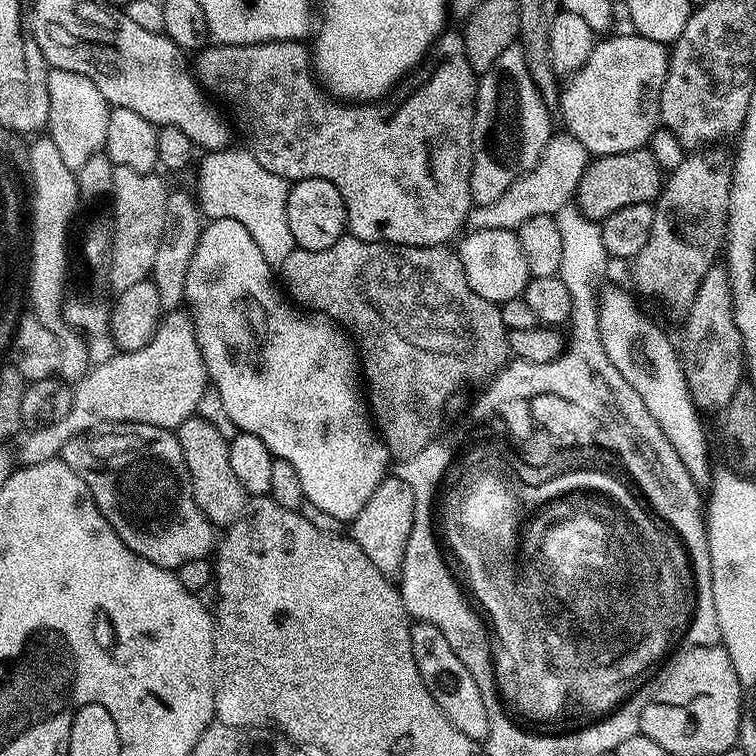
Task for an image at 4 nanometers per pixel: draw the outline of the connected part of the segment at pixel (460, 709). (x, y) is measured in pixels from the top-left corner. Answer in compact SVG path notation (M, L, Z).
M413 623L410 650L414 654L418 674L422 674L422 682L426 690L430 690L434 702L438 702L442 714L446 714L448 721L458 730L462 730L466 738L477 742L487 741L490 718L486 718L486 705L482 703L482 694L470 670L462 666L462 661L458 658L458 654L454 654L449 640L442 635L442 630L438 630L438 626Z

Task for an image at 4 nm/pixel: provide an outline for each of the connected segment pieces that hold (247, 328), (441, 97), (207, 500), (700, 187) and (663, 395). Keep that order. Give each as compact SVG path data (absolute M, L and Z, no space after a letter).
M208 220L201 227L198 246L194 250L194 258L190 258L190 270L186 274L184 298L187 311L194 322L198 346L206 362L209 381L220 391L224 412L232 419L233 429L249 432L262 438L262 442L266 442L266 446L275 459L290 462L290 466L298 470L298 478L302 478L302 490L307 503L318 506L318 510L326 510L326 514L331 514L332 517L342 522L351 522L362 510L362 506L370 502L370 494L374 494L374 490L378 490L385 476L389 475L390 457L388 447L384 445L379 431L374 427L370 405L362 391L362 364L348 333L330 317L322 316L319 312L305 310L290 302L289 297L278 287L273 265L268 264L262 250L258 250L258 242L250 238L250 230L246 230L242 222L233 220Z
M445 30L440 33L436 38L435 44L428 49L428 55L426 59L409 75L407 78L400 81L399 85L392 89L383 100L373 100L371 102L341 102L328 95L324 91L319 80L314 75L314 69L312 66L312 54L307 43L299 40L279 40L278 42L262 42L261 44L251 44L250 46L226 46L225 44L209 43L207 46L200 49L194 56L194 75L196 77L196 83L200 85L201 89L205 93L211 94L213 97L221 96L224 99L226 107L232 111L232 116L236 119L238 127L244 131L244 136L248 139L246 143L247 151L254 154L254 158L258 158L258 162L262 162L262 166L266 166L266 170L270 170L270 174L278 174L283 180L289 182L295 182L298 180L305 180L306 178L322 178L323 180L329 180L330 183L338 190L338 194L342 194L342 202L346 206L346 214L348 215L347 231L351 235L356 236L360 240L366 242L378 242L379 244L401 244L402 246L418 246L419 248L425 248L426 246L434 246L435 244L447 245L448 239L455 234L461 227L462 229L468 223L468 211L474 207L472 203L472 128L476 125L476 90L478 87L478 73L470 66L470 62L466 58L466 46L464 45L463 35L459 31L451 32L451 30Z
M197 414L186 418L186 422L179 424L174 431L178 446L182 446L182 458L186 458L186 466L190 470L192 493L198 510L206 514L212 525L230 526L244 516L244 509L248 507L250 497L230 466L229 437L223 436L218 425L203 420L202 416Z
M713 146L703 149L697 160L685 158L678 170L667 173L660 195L655 201L655 218L651 226L650 238L638 255L633 257L634 280L644 292L654 292L666 301L685 307L692 303L698 286L712 267L717 263L718 252L728 231L728 203L732 189L732 169L734 160L723 152L723 147Z
M606 288L600 292L600 317L598 318L606 356L610 358L610 362L614 362L614 370L618 370L618 374L622 374L622 378L626 378L630 386L634 386L638 398L642 398L646 410L650 410L650 414L653 415L654 422L662 426L662 432L666 434L666 438L670 438L670 446L674 446L678 458L682 458L682 464L686 466L686 470L690 470L690 478L694 478L697 488L707 489L714 475L714 463L712 464L712 456L708 453L708 432L700 421L701 413L692 402L692 395L684 377L682 356L677 345L675 348L671 338L650 317L640 312L632 301L630 293L623 292L620 288Z

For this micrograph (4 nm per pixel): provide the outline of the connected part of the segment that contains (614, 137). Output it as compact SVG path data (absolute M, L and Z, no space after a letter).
M629 34L629 36L612 36L609 35L607 38L609 40L604 40L601 42L596 42L593 43L592 46L592 53L590 54L590 58L586 58L586 62L584 65L576 72L572 73L571 76L567 77L566 83L563 85L562 91L560 93L560 102L559 102L559 107L558 107L558 112L559 114L561 113L564 115L564 124L566 127L566 132L567 135L573 136L574 138L578 138L578 142L582 142L582 146L586 146L586 150L593 156L593 157L598 157L598 156L609 156L610 154L622 154L623 152L629 152L630 150L638 150L639 148L645 147L651 141L652 135L656 133L657 127L660 124L660 95L662 94L662 86L666 82L666 74L668 73L668 58L670 55L669 49L665 47L663 44L659 44L658 42L654 42L650 38L646 38L645 36L637 36L635 34Z

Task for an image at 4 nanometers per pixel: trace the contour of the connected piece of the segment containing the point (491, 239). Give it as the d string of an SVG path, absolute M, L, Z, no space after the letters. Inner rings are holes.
M478 230L469 231L468 237L458 245L462 270L466 270L466 282L470 282L470 288L474 294L482 294L492 304L501 306L511 299L523 297L526 286L529 282L526 257L522 255L522 246L518 246L518 238L513 230Z

